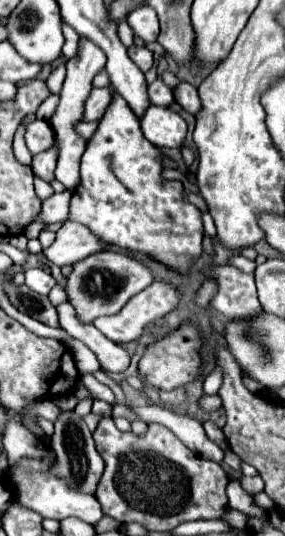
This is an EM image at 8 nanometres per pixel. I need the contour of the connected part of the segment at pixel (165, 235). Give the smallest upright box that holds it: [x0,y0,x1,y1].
[70,92,202,268]

